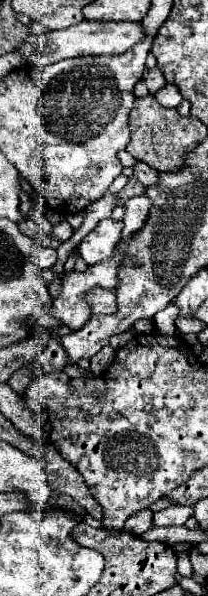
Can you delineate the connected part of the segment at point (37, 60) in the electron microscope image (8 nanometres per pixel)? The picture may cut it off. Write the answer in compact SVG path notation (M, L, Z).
M81 21L81 25L73 25L69 29L59 29L59 31L49 31L45 35L31 35L19 51L23 57L39 67L69 59L69 57L85 57L85 55L121 55L127 49L131 49L137 41L145 39L145 31L141 29L141 21L125 21L125 23L91 23L91 21Z

